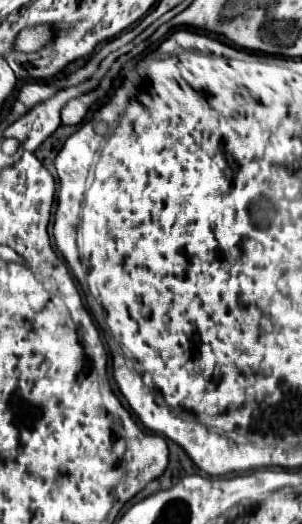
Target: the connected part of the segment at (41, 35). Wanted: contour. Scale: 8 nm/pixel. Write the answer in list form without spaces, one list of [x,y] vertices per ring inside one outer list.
[[[44,25],[28,27],[28,29],[22,29],[22,31],[20,31],[20,35],[18,35],[18,39],[16,39],[16,49],[24,51],[24,53],[38,51],[38,49],[42,49],[50,39],[52,39],[52,29],[50,29],[50,27],[44,27]]]

